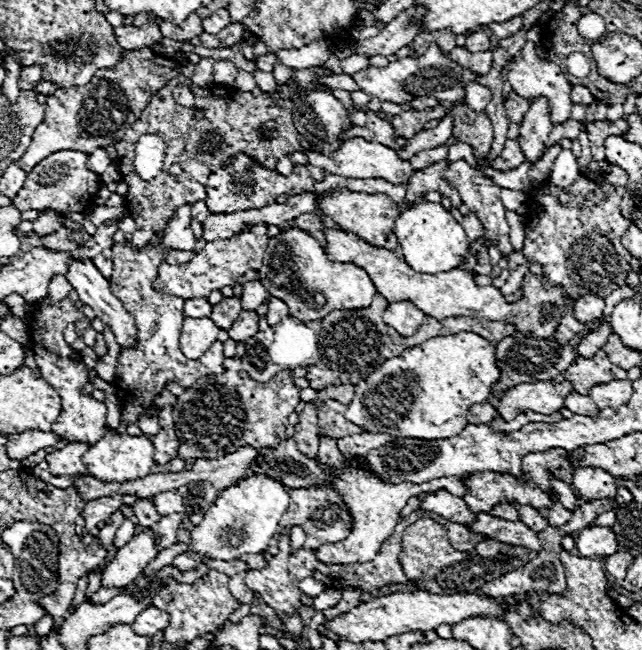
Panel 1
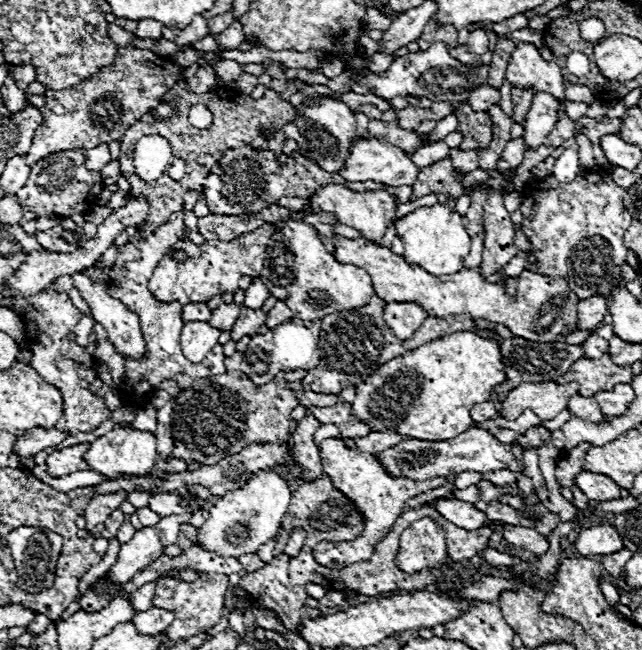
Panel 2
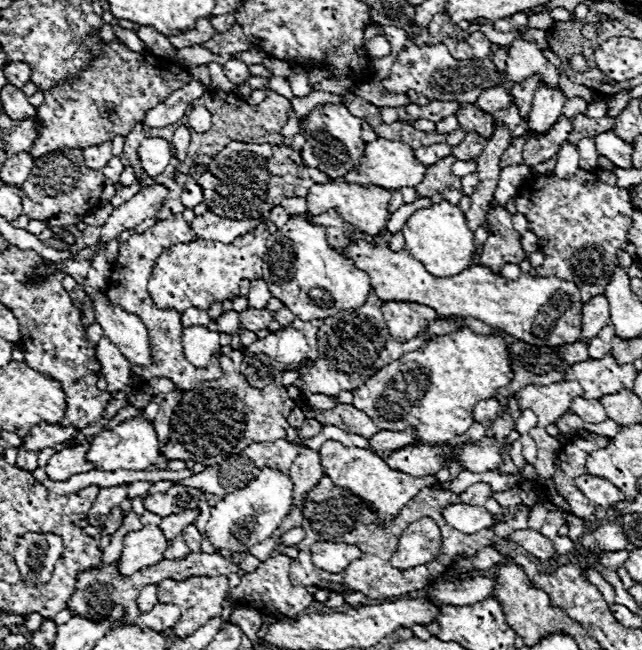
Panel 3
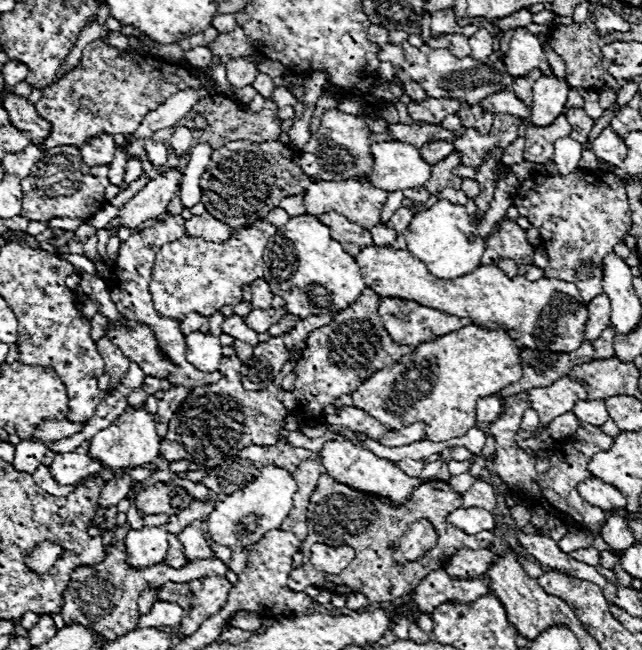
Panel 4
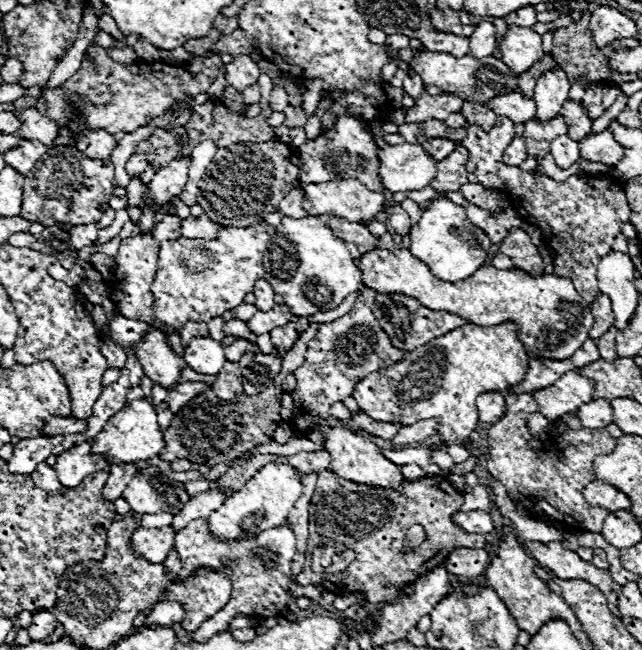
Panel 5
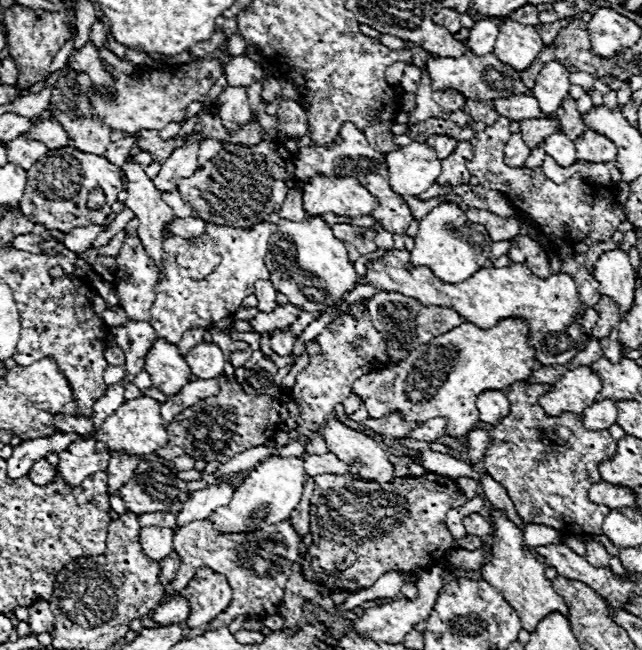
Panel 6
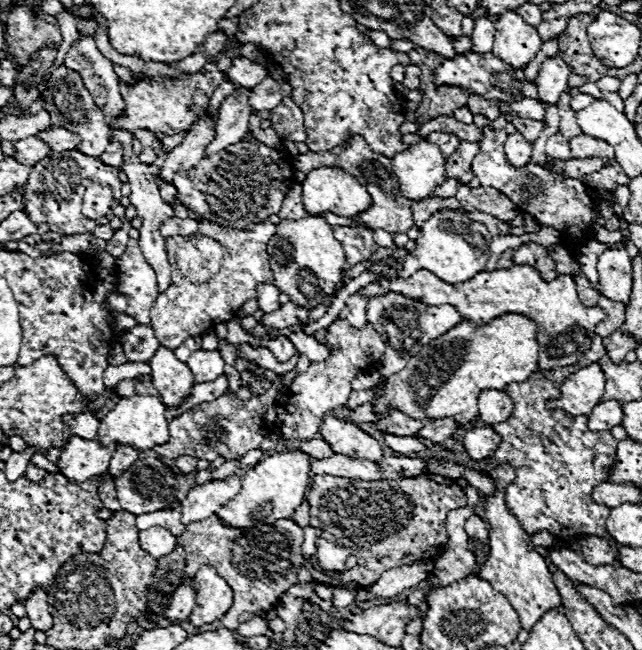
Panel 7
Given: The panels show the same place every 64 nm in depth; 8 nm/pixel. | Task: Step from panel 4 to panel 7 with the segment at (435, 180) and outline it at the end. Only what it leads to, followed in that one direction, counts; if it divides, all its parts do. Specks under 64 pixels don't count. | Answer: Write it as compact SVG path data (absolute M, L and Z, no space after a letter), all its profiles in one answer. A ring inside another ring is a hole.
M462 140L458 150L448 156L448 178L456 178L464 184L468 184L474 178L472 172L472 160L478 154L478 142L466 142Z

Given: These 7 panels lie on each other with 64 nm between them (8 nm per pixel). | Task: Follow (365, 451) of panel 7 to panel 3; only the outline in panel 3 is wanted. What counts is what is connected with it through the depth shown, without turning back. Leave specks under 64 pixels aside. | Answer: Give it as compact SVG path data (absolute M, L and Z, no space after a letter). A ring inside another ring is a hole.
M328 440L320 448L320 458L324 466L324 474L336 482L336 486L344 486L346 490L352 490L352 494L364 498L370 506L374 506L380 514L380 520L392 520L400 508L404 508L424 486L432 486L438 480L434 476L424 478L412 478L408 474L402 474L398 470L392 470L384 458L374 454L372 450L356 448L356 446L344 446L336 440Z

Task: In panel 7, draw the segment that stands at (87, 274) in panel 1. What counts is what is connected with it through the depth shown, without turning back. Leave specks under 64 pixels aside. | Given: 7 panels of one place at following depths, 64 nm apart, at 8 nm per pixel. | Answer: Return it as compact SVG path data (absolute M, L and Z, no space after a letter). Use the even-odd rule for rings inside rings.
M160 346L160 350L150 360L150 366L152 384L168 408L180 406L192 394L194 376L190 368L174 356L172 350Z

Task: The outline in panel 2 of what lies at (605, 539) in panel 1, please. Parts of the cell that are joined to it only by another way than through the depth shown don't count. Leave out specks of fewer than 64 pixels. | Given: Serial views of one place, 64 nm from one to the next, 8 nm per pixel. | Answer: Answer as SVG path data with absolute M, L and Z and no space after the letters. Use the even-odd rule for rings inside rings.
M602 524L602 526L594 526L594 528L584 528L580 532L580 536L578 536L574 546L584 556L592 556L592 554L604 556L604 554L614 554L614 552L624 548L622 536L610 524Z

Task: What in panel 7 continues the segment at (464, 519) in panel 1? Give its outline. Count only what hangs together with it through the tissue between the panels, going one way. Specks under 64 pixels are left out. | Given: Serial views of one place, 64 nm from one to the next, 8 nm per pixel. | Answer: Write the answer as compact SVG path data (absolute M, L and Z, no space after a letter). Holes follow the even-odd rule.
M470 516L464 524L464 530L474 540L486 540L488 538L488 524L480 516Z

